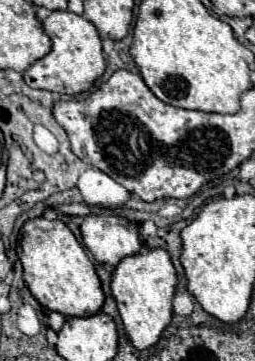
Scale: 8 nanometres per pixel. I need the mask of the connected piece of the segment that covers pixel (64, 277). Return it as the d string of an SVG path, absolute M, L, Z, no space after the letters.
M37 217L29 219L21 231L23 235L19 259L23 263L25 283L31 295L41 303L41 307L57 311L65 317L95 315L105 301L101 279L95 271L93 261L87 257L85 249L71 233L71 229L61 219L49 221L45 217Z

